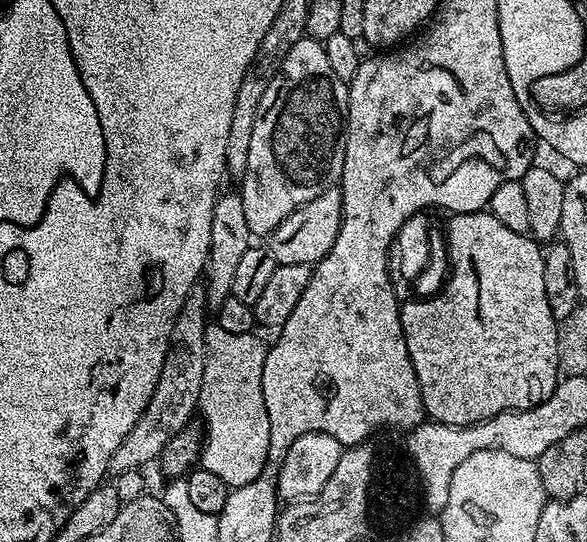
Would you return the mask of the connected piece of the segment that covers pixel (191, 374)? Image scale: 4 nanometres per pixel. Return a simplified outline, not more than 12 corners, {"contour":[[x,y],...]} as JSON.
{"contour":[[193,284],[158,386],[110,458],[109,477],[153,463],[197,415],[209,328]]}

